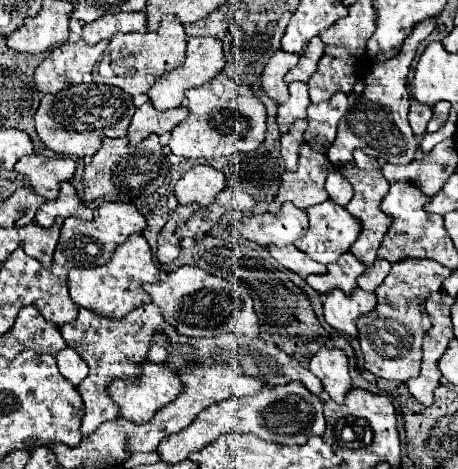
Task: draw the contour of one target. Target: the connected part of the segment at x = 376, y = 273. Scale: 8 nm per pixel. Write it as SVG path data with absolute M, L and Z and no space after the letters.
M376 259L376 263L372 267L368 267L368 271L360 277L358 287L366 289L366 291L374 291L384 281L388 271L390 271L390 263L386 259Z

